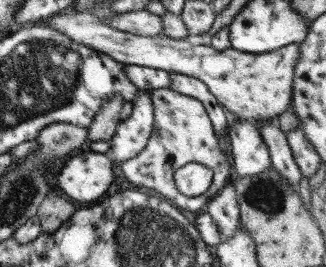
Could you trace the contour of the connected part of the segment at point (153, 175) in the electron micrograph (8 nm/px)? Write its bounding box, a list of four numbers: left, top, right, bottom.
[121,88,229,212]

